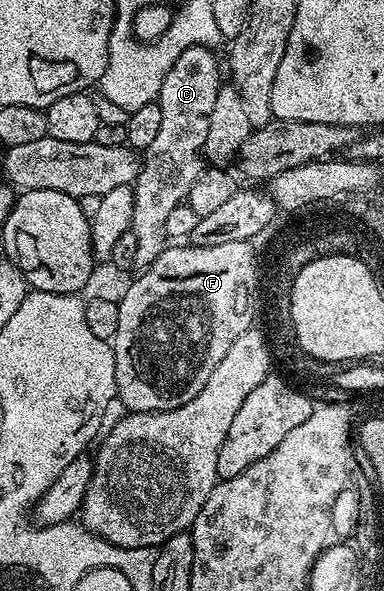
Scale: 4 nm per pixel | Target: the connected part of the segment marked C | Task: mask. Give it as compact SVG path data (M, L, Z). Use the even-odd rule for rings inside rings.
M195 45L182 51L182 55L178 55L174 67L170 67L170 71L166 71L166 75L162 79L158 98L158 103L162 107L162 124L160 124L154 143L150 143L150 147L143 150L140 173L136 176L133 188L134 215L130 232L138 239L138 252L134 254L137 270L147 269L154 263L154 259L158 259L158 255L162 255L162 251L168 248L170 238L166 235L166 219L169 217L170 211L174 211L174 207L187 202L191 185L206 168L203 151L208 120L210 111L214 111L214 99L222 84L222 78L220 78L222 65L221 62L220 65L216 62L216 57L212 53L215 52L207 45Z

